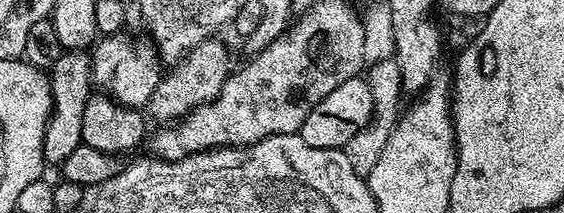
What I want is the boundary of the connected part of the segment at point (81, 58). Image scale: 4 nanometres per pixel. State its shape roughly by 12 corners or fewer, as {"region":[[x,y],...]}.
{"region":[[66,50],[48,70],[54,109],[42,156],[61,164],[83,145],[91,55]]}

